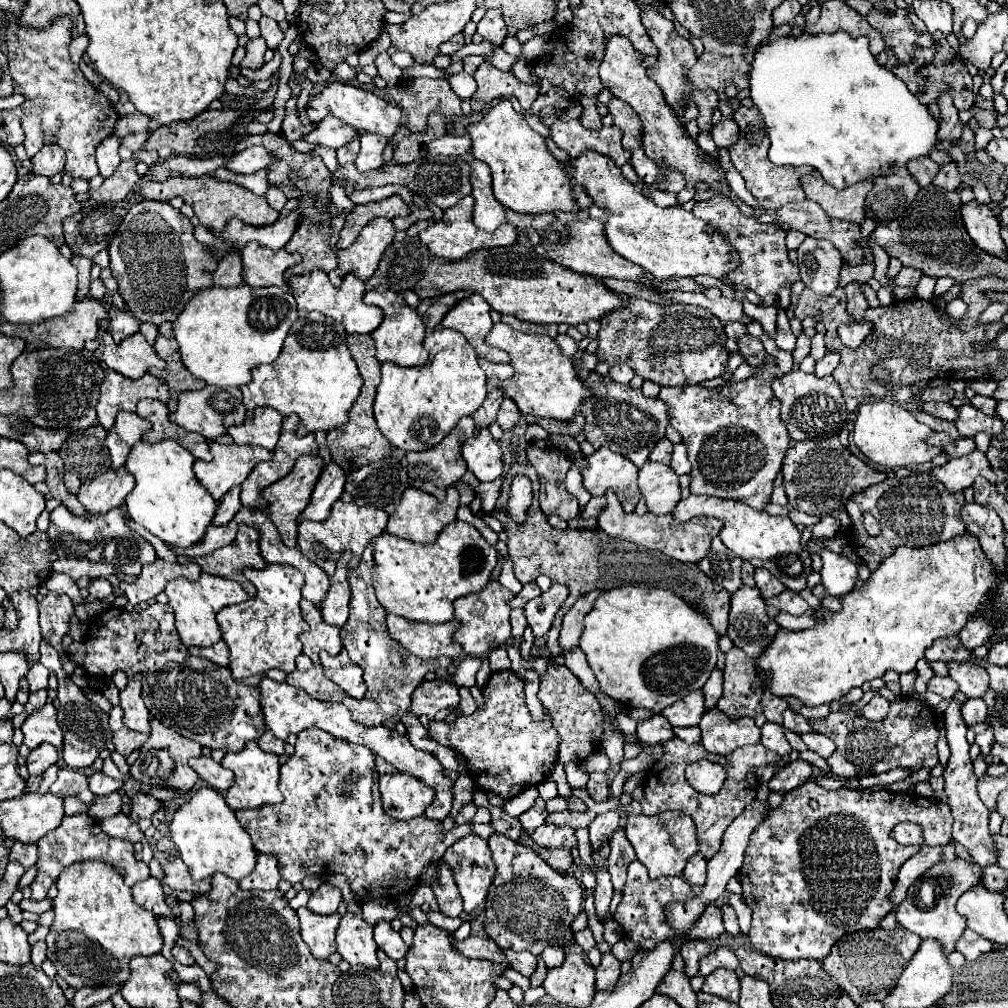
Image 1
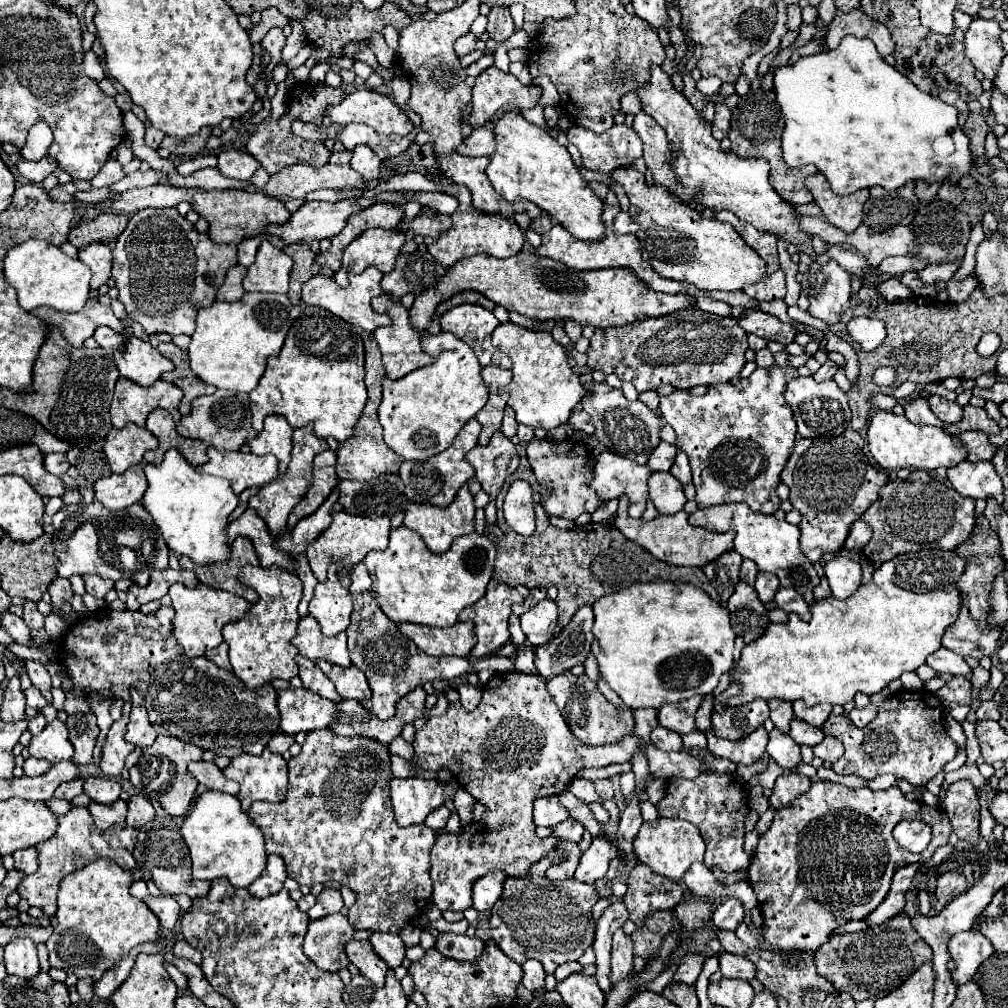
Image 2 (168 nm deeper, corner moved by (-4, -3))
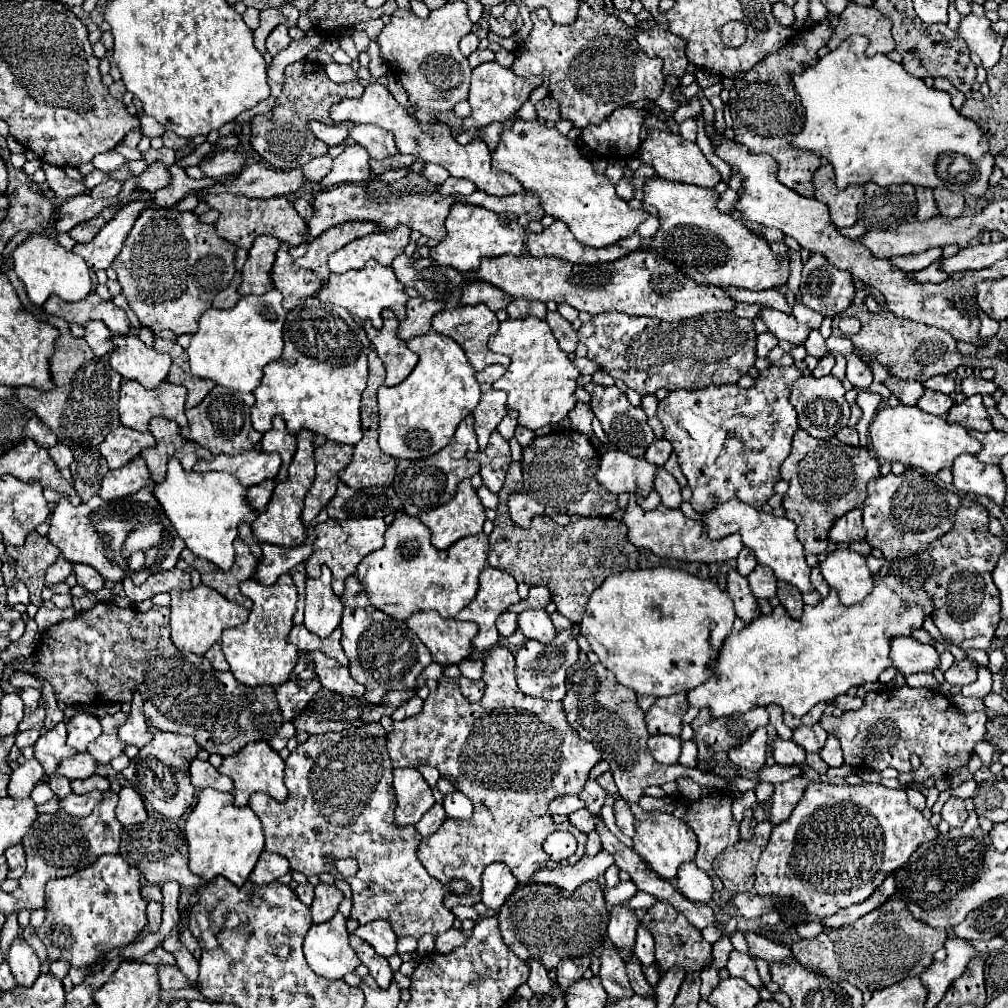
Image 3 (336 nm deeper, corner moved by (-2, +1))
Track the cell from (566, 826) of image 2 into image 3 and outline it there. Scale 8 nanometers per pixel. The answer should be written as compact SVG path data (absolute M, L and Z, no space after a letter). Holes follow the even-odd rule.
M586 808L576 810L576 812L570 814L568 818L570 818L570 824L574 824L574 826L576 826L580 832L584 832L584 834L592 832L594 826L596 826L596 818L594 818Z

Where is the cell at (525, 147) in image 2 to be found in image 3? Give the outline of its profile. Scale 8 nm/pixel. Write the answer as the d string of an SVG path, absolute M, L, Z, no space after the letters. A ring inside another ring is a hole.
M514 120L510 128L504 128L500 134L500 142L498 148L492 152L492 168L496 172L506 172L512 174L522 186L524 190L536 194L540 198L540 206L544 208L546 214L554 216L556 220L562 220L570 232L574 234L574 238L586 246L594 246L594 248L602 248L608 244L614 244L626 236L630 236L638 224L642 220L646 220L648 212L644 210L630 210L628 202L620 200L616 196L614 184L604 176L604 174L596 174L592 164L580 156L578 148L566 138L562 136L556 128L546 128L540 120Z

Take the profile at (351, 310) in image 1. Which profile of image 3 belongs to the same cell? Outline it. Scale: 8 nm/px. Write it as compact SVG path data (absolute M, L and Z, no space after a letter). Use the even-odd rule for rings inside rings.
M368 260L362 270L348 270L346 274L330 274L328 282L318 290L318 300L346 308L354 318L354 322L360 326L366 320L370 320L374 326L380 326L382 324L380 312L384 308L390 308L398 316L398 320L404 320L406 316L404 306L408 302L408 296L404 294L404 286L398 282L390 266L386 268L380 266L376 260Z

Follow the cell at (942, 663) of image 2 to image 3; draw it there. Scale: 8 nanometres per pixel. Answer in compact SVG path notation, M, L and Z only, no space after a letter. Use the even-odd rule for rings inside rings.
M894 638L890 658L892 666L898 668L898 672L904 676L916 672L932 672L940 664L940 654L936 648L914 638Z

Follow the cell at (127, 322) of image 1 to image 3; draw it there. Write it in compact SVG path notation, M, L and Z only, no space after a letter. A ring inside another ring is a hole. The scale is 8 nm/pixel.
M98 320L88 322L88 324L84 326L84 330L86 330L84 340L86 340L88 346L94 350L94 354L104 356L104 354L108 354L108 352L114 350L112 334L110 334L110 330L106 328L104 322L98 322Z

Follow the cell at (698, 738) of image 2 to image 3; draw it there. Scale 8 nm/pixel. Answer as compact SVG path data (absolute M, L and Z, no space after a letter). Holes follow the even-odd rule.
M694 740L682 742L682 754L680 754L680 764L682 766L696 766L696 756L698 756L698 746Z

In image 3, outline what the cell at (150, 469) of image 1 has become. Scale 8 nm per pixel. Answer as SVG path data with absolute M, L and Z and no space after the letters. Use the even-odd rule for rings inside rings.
M170 458L168 474L160 484L154 484L152 494L194 556L214 562L222 570L228 570L234 564L232 542L238 534L238 524L256 518L256 512L246 506L246 488L238 478L228 472L186 472L178 458Z

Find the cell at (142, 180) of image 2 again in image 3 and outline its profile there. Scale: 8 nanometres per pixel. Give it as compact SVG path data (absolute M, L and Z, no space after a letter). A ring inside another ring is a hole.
M108 180L108 182L104 182L104 184L94 186L94 188L90 190L90 194L92 194L92 196L98 196L98 198L112 198L112 196L118 196L118 194L120 194L122 184L124 184L124 182L120 182L120 180Z

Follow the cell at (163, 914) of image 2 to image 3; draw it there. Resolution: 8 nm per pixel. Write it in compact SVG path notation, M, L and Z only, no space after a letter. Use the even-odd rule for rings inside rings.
M152 900L148 904L148 928L154 932L154 930L158 930L160 922L162 922L162 904Z

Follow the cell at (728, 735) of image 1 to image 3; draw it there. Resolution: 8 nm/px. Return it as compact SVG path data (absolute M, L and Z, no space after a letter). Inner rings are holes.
M758 728L742 746L732 748L728 752L728 758L748 770L760 770L766 764L766 728Z

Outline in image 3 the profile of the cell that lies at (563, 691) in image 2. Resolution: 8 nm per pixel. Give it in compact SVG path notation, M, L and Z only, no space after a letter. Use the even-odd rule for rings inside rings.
M578 660L574 666L570 666L568 678L566 678L566 690L568 692L562 700L562 704L564 704L568 724L578 732L580 738L592 742L598 750L602 750L604 760L610 764L610 772L614 774L614 782L618 786L618 796L624 802L636 804L642 798L646 786L662 786L680 776L696 778L704 786L712 786L712 788L720 788L720 790L738 790L740 794L750 788L756 788L756 782L740 778L740 776L722 778L718 774L704 772L698 768L684 768L682 764L666 766L666 764L660 764L658 760L654 760L654 756L650 754L650 750L646 746L650 734L644 724L644 712L636 704L636 694L630 688L618 684L616 678L600 662L590 664L590 662Z

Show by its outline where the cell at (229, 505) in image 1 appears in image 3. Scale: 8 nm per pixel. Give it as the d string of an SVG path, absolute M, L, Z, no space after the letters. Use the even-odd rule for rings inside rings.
M266 480L266 482L260 482L256 486L250 486L248 488L248 494L246 494L246 502L252 510L264 510L270 496L272 496L272 490L274 490L274 480Z

